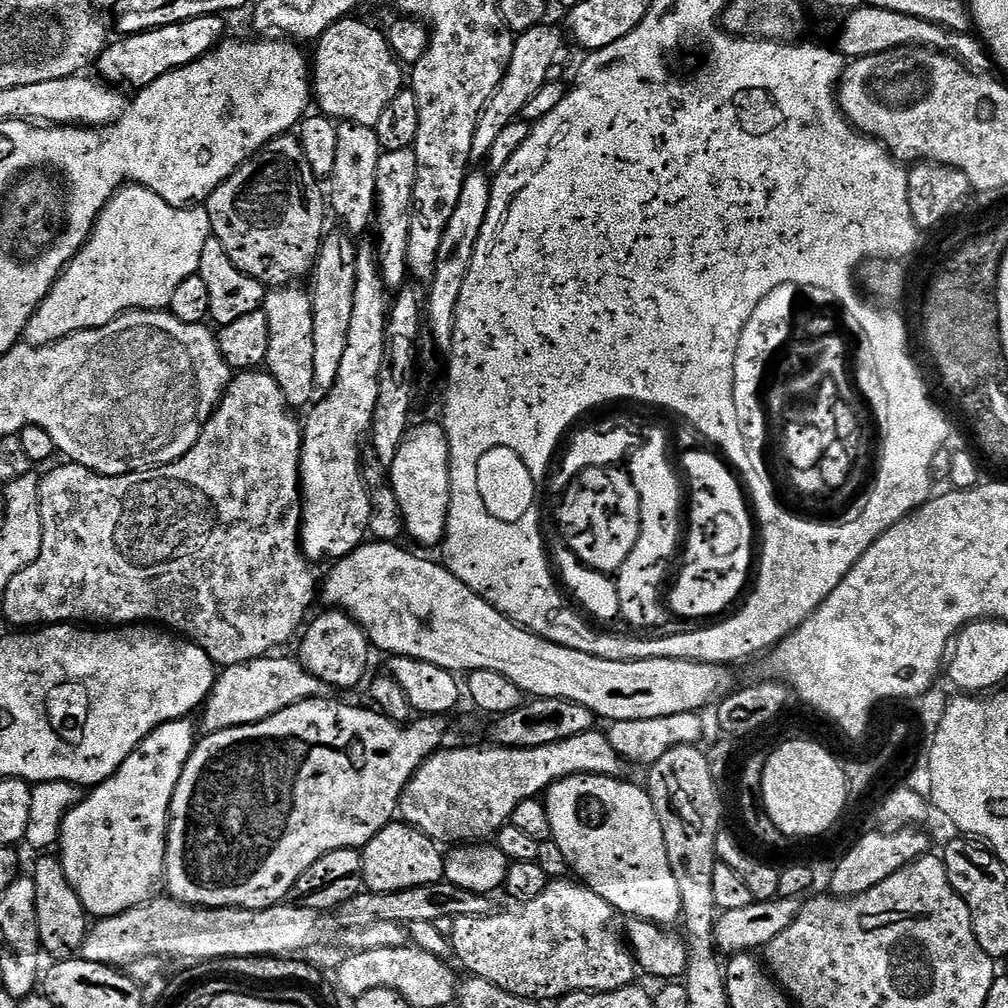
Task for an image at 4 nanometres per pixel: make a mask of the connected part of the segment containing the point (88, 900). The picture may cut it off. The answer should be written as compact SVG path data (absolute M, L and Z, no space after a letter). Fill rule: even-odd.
M191 719L171 720L169 724L163 724L153 730L143 742L138 745L134 751L126 758L126 762L122 762L122 766L112 775L109 780L95 785L85 795L84 799L76 805L75 808L69 810L68 815L63 820L63 828L60 830L58 841L58 859L66 870L66 878L70 882L70 886L74 886L74 890L78 894L78 898L82 902L82 906L87 910L89 917L103 918L105 916L117 916L126 910L130 910L134 906L144 904L146 901L153 899L156 887L161 887L162 881L166 876L166 865L168 863L168 818L172 811L172 799L174 798L174 790L178 786L178 778L182 774L182 770L186 766L186 762L190 758L193 748L196 746L198 733L192 729Z

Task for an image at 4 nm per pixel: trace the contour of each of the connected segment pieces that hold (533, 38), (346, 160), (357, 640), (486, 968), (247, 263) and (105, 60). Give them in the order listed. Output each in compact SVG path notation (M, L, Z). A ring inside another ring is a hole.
M545 22L538 25L537 28L531 28L525 32L519 33L515 37L512 46L512 57L510 66L502 78L502 82L496 87L496 93L490 98L490 102L484 107L484 112L480 116L478 126L474 130L474 146L472 147L472 160L483 161L487 157L490 146L523 113L526 102L538 94L538 90L543 84L548 83L552 67L556 64L556 59L560 56L560 47L564 40L560 37L560 32L556 28L551 28L551 23Z
M340 122L338 130L338 154L334 158L334 174L330 177L330 208L340 215L349 233L364 232L373 223L376 214L376 179L382 149L375 128L361 124Z
M324 610L316 621L303 629L299 637L300 654L298 661L308 671L327 686L336 688L352 688L364 676L368 668L368 652L370 641L364 635L363 628L343 610ZM312 624L312 625L311 625ZM304 636L304 637L303 637Z
M561 878L553 880L546 886L546 890L542 890L542 894L538 894L538 898L523 901L519 906L509 907L507 910L497 910L491 916L457 916L451 921L450 939L452 942L452 956L462 967L468 971L468 974L482 978L486 982L490 982L494 986L498 986L502 990L506 990L515 996L521 996L527 1000L535 1000L543 1002L543 1000L559 1001L560 997L568 996L572 992L613 992L619 988L629 987L633 983L632 980L638 976L638 965L629 949L626 947L625 941L611 928L608 923L614 917L614 909L608 905L594 889L585 886L583 883L575 882L571 884L571 879Z
M292 134L277 136L210 194L206 207L212 236L222 242L222 250L226 250L230 262L234 262L242 274L250 274L250 278L272 290L295 285L315 268L326 235L326 192L320 188L323 188L321 181L317 180L314 170L310 170L310 162L306 162L306 154L302 154L299 139Z
M203 16L187 20L181 24L171 24L156 28L152 32L137 32L125 35L124 40L109 43L101 52L94 68L101 72L103 79L112 86L129 84L132 90L145 88L158 78L165 76L176 68L192 64L212 51L221 40L225 39L223 19L220 16Z

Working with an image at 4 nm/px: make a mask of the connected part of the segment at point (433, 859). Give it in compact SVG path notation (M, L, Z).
M407 822L386 825L369 844L364 845L362 855L364 858L362 880L369 892L410 890L414 886L439 884L444 880L445 853L441 845L420 828L412 827Z

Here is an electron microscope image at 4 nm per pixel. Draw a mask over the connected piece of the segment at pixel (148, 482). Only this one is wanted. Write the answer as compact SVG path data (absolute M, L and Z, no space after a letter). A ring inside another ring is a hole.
M244 370L239 374L233 375L229 385L224 389L224 394L220 398L220 403L216 406L216 411L209 416L198 442L182 458L178 458L172 464L163 464L161 468L146 468L143 472L131 472L125 476L103 476L97 472L91 472L89 468L83 468L81 464L64 462L61 468L56 468L47 477L46 475L40 481L40 517L42 518L42 542L38 546L38 551L34 562L30 562L6 586L6 598L2 601L4 616L13 625L16 630L32 630L37 626L47 626L49 624L62 624L65 622L87 622L92 626L127 626L129 624L142 624L147 622L152 626L163 626L173 633L179 634L183 639L191 640L198 645L205 654L212 659L213 665L223 666L224 668L233 667L235 664L249 663L251 660L260 657L267 657L273 650L271 648L280 648L283 644L288 644L297 639L298 633L305 627L309 619L308 611L312 608L312 603L318 600L318 576L312 573L313 565L307 556L300 550L300 510L298 503L298 489L300 486L300 441L302 439L302 424L298 419L295 420L293 409L288 407L286 398L278 386L274 377L269 376L264 370Z

